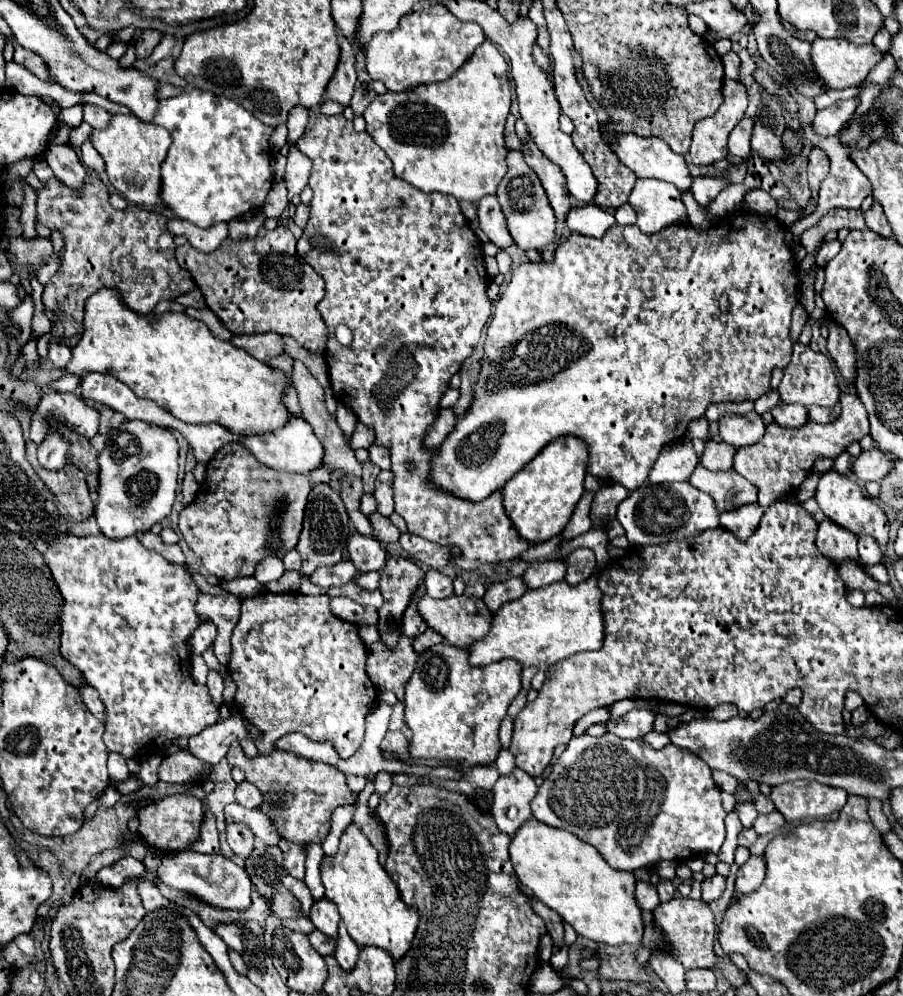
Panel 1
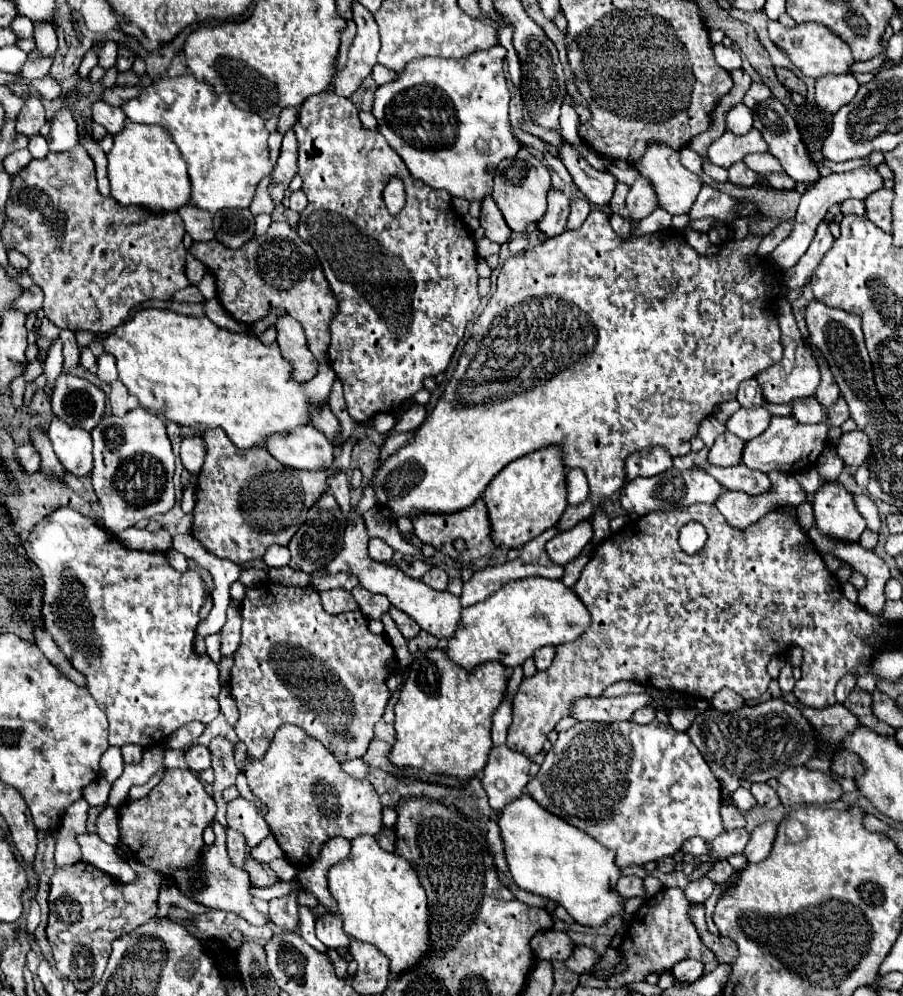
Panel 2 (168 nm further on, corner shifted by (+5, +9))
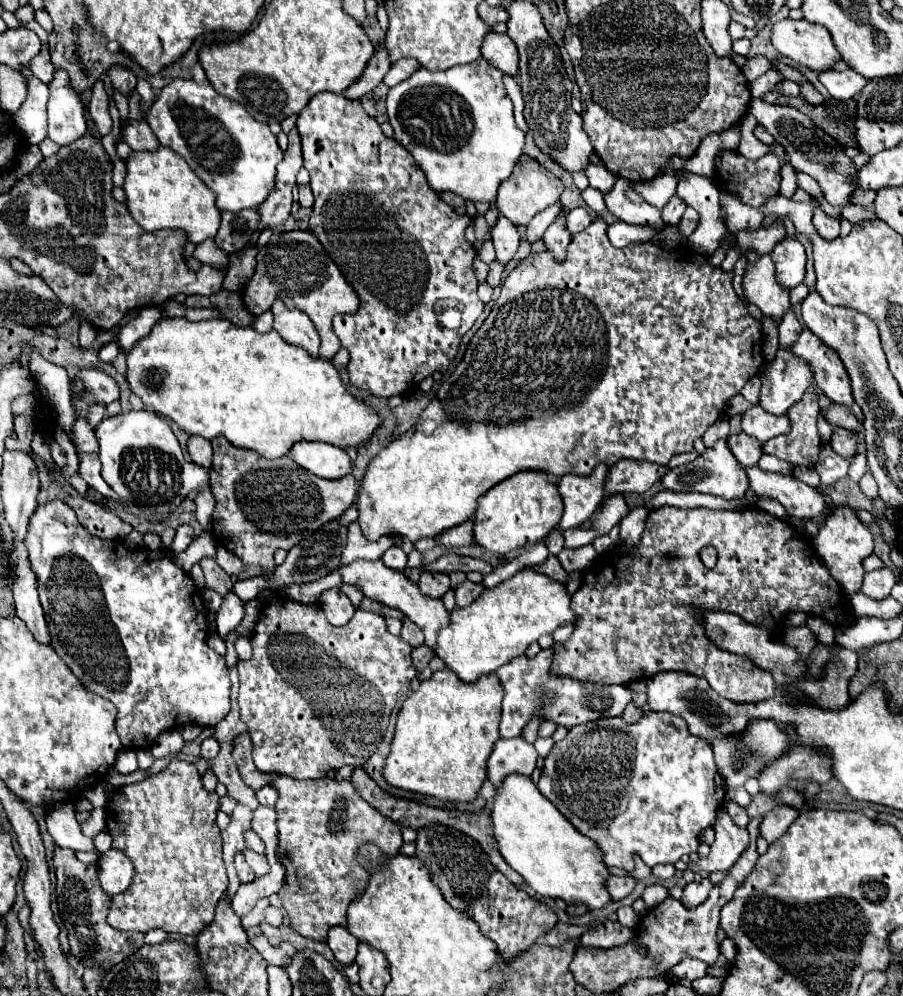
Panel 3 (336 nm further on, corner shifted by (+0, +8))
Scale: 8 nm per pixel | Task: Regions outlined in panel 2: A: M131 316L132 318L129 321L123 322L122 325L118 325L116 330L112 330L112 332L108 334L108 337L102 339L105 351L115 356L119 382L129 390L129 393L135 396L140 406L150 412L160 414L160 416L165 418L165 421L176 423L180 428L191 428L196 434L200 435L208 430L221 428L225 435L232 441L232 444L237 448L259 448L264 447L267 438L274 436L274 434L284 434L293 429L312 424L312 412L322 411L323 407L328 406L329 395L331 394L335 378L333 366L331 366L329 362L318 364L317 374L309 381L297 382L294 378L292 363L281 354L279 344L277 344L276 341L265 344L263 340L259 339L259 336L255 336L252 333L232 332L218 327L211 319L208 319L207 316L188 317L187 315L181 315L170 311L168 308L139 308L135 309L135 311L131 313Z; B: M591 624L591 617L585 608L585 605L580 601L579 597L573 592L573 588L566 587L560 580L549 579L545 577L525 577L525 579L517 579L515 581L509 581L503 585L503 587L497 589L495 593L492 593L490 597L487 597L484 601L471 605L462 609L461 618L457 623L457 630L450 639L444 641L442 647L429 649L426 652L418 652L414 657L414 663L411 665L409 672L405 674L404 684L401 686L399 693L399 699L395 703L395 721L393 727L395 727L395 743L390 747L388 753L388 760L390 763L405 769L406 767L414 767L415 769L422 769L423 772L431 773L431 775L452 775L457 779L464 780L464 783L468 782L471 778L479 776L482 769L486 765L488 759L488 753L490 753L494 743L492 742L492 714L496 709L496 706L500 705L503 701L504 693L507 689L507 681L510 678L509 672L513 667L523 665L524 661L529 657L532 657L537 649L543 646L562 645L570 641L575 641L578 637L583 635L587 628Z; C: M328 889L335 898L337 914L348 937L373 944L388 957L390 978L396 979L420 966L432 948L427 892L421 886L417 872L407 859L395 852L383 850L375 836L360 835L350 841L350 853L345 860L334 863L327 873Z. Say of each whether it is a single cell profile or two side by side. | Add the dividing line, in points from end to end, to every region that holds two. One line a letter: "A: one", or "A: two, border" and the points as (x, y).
A: one
B: two, border (442, 645), (444, 652), (465, 669), (472, 670), (489, 661), (503, 664), (509, 669)
C: one

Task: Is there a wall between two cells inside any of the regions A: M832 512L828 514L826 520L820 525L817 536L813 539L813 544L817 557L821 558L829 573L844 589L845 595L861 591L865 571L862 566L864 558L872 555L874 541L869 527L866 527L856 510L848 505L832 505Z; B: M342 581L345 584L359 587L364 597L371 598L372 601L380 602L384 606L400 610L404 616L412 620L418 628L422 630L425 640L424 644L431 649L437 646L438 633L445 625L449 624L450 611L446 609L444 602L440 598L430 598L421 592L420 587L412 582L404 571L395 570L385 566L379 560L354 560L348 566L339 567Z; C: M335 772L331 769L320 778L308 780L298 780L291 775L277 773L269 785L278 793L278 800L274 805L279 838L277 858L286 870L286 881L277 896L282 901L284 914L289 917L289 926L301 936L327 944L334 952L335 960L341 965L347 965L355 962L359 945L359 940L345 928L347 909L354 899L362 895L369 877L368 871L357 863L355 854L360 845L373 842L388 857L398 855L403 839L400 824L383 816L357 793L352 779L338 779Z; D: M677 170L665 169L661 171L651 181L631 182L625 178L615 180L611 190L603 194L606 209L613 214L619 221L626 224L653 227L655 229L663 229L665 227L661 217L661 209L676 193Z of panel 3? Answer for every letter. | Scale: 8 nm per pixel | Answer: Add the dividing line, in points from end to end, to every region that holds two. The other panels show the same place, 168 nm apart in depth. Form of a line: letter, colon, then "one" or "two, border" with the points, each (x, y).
A: one
B: one
C: two, border (344, 926), (333, 926), (326, 933), (325, 943)
D: two, border (631, 183), (630, 185), (645, 201), (660, 209)

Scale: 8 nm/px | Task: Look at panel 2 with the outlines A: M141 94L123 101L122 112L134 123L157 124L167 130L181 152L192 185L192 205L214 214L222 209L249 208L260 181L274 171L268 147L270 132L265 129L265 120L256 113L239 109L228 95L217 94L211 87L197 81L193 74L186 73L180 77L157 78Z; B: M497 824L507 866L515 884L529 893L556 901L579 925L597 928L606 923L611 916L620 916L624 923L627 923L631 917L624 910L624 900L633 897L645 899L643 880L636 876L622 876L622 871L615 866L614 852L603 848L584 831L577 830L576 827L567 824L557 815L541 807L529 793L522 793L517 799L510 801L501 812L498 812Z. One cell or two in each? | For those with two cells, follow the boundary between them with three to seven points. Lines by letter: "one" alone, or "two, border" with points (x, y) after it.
A: one
B: two, border (622, 876), (614, 883), (614, 890), (623, 900)

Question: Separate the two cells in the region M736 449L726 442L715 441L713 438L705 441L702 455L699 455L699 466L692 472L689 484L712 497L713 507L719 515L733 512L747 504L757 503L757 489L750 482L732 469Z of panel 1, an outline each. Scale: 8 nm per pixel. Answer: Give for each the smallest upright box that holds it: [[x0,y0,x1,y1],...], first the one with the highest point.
[[699,438,735,471],[689,466,757,515]]

